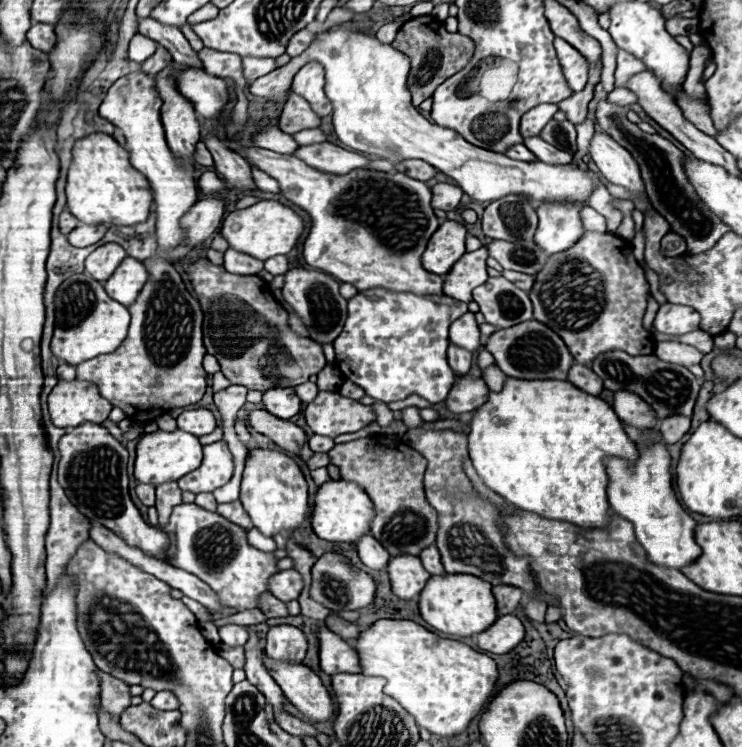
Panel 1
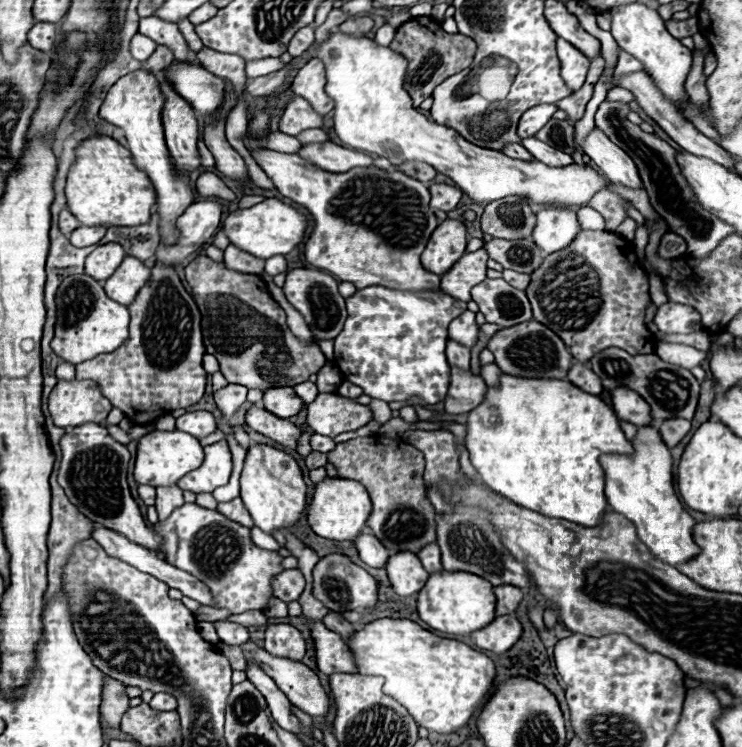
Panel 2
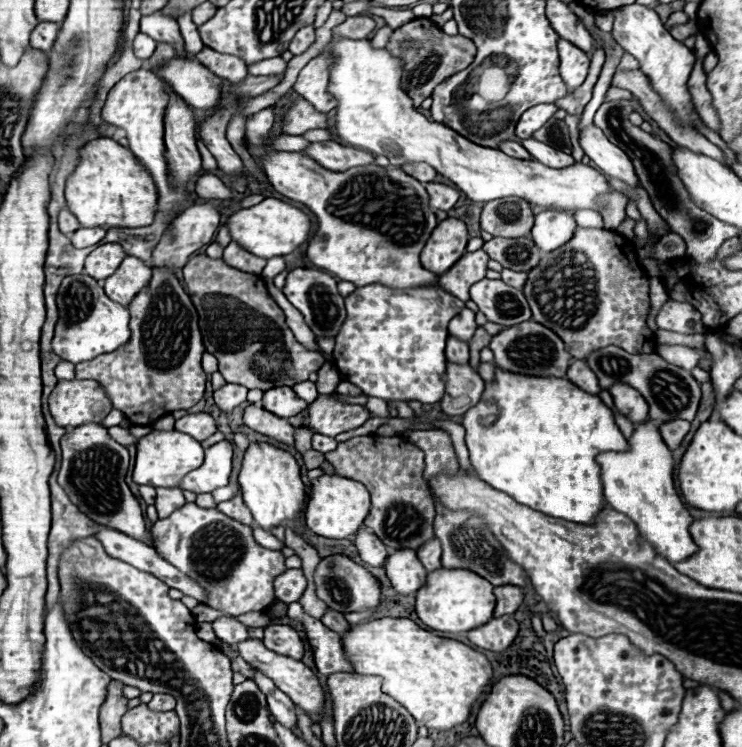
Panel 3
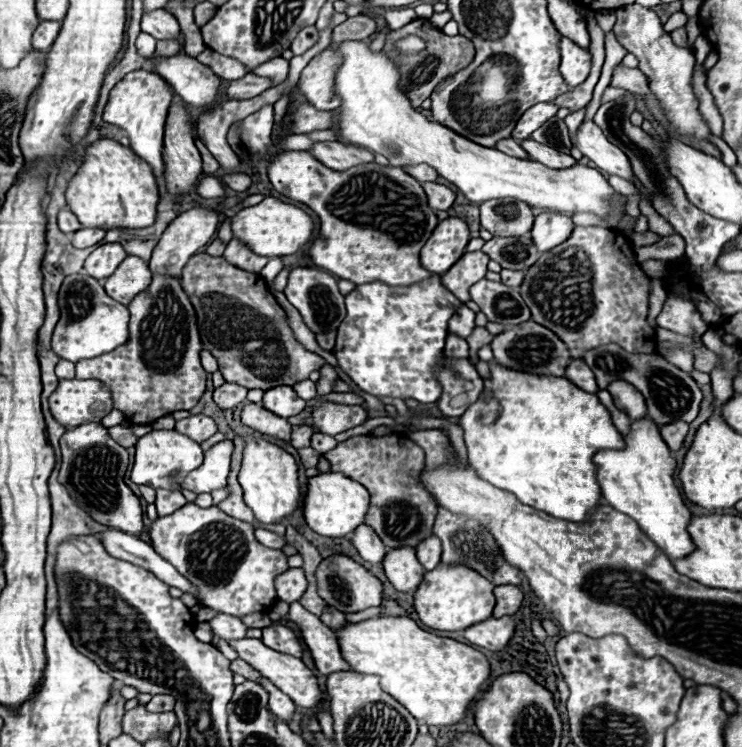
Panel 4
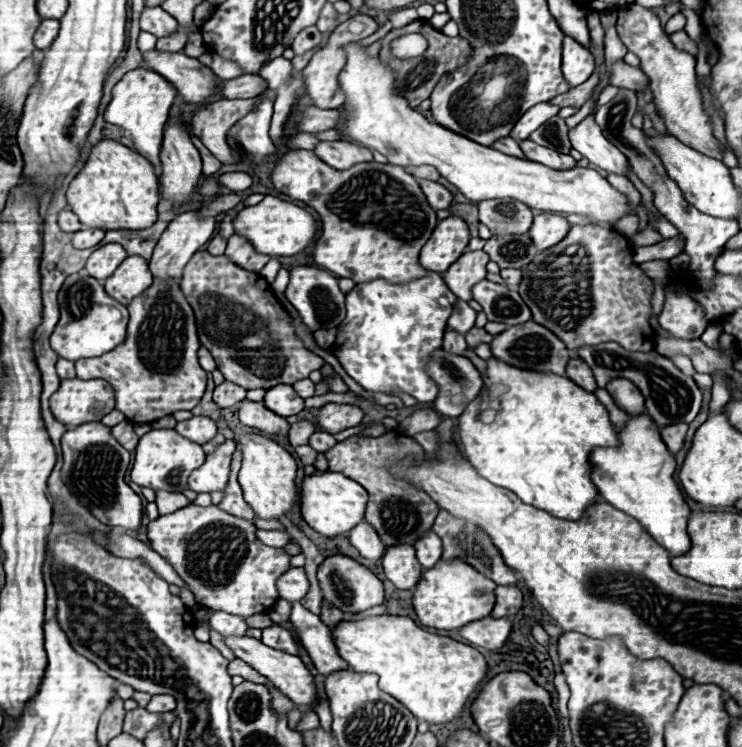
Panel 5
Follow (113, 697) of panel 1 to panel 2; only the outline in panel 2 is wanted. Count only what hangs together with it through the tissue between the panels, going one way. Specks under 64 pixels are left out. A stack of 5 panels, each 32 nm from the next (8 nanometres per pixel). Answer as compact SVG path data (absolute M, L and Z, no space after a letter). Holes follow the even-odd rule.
M108 678L104 684L104 698L100 706L100 716L108 728L120 728L120 718L124 710L128 710L130 698L124 692L124 684L116 682L114 678Z

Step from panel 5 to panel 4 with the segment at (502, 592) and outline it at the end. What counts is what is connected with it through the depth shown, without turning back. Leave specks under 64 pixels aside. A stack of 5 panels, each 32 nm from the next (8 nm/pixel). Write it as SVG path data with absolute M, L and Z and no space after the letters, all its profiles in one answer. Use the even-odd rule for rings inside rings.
M496 586L496 606L494 606L494 618L512 616L518 612L522 604L522 590L518 586Z

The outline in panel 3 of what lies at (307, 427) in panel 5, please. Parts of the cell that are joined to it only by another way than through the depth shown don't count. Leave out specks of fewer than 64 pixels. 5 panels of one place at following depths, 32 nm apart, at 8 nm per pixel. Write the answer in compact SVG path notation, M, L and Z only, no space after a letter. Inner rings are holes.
M300 426L300 428L296 428L296 434L294 434L294 448L298 450L298 452L304 452L304 450L308 450L310 448L310 438L312 438L312 430L310 428L306 428L306 426Z

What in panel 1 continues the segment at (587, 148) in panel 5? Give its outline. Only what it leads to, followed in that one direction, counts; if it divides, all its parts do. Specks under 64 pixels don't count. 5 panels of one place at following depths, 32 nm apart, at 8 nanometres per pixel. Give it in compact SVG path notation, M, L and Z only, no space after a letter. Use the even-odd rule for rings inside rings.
M594 132L588 156L596 162L602 176L618 186L624 186L630 192L644 192L644 182L640 178L640 168L628 150L618 146L610 136Z

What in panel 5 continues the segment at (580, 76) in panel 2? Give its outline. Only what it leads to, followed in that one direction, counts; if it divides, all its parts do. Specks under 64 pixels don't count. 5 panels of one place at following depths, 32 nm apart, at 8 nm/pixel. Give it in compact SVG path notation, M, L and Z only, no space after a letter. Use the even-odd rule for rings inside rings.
M564 38L562 44L562 74L570 86L578 86L594 72L594 56L586 46L580 46L574 38Z

